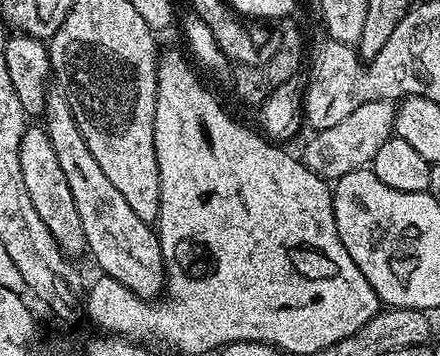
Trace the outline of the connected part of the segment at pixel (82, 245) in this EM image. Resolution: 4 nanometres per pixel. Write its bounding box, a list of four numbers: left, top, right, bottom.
[18,127,88,258]

